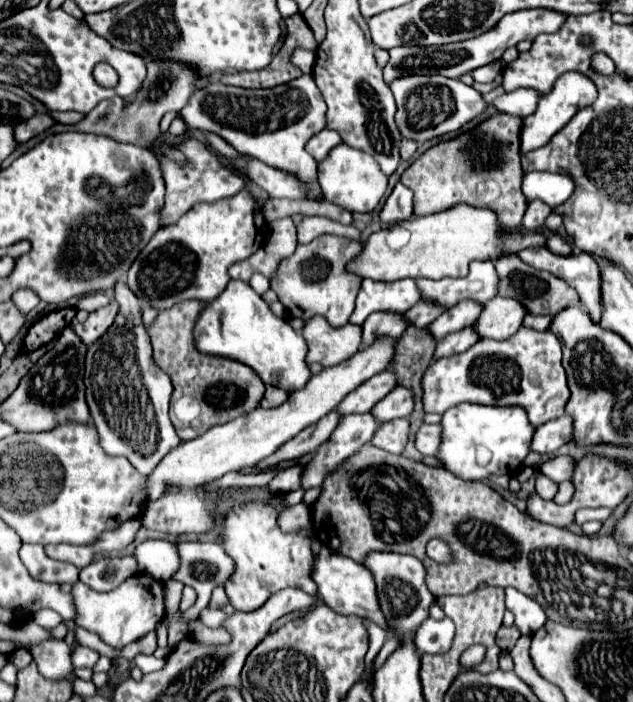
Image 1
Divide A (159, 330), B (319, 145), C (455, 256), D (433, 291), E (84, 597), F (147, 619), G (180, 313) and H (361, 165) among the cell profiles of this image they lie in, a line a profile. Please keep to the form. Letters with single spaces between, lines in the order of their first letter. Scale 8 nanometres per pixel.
A G
B
C
D
E F
H

